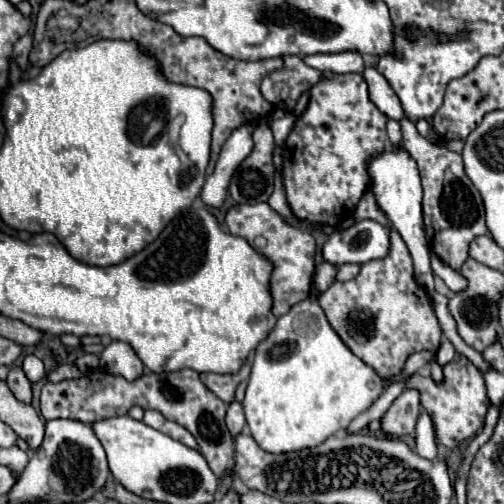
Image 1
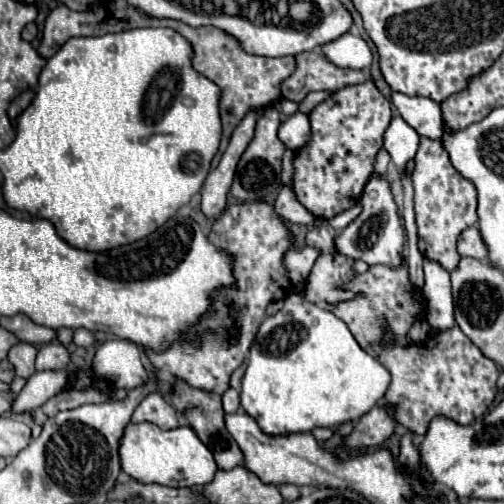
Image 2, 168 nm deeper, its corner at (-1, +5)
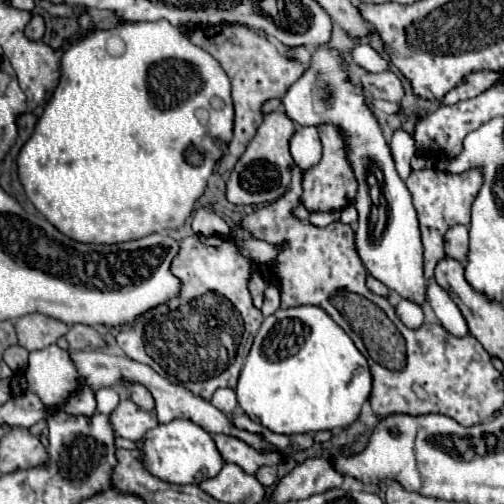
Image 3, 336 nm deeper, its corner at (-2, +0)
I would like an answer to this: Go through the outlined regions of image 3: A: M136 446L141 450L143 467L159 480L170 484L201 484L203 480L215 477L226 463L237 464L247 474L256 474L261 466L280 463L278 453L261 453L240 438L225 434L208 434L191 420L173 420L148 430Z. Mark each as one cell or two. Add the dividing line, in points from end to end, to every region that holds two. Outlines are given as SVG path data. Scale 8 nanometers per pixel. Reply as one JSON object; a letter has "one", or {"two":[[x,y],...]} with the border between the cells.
{"A":{"two":[[212,435],[211,439],[218,454],[226,462]]}}

